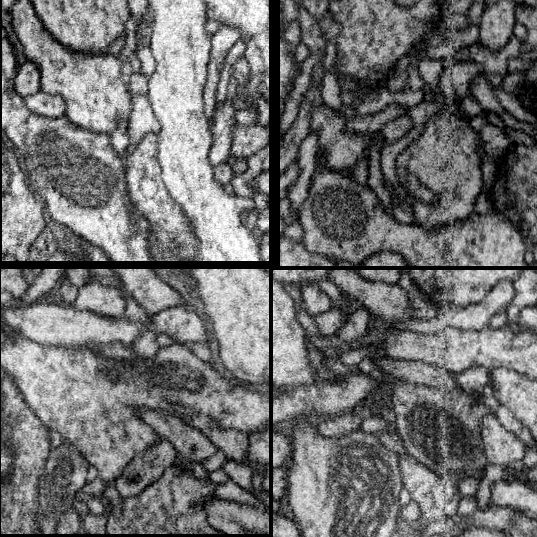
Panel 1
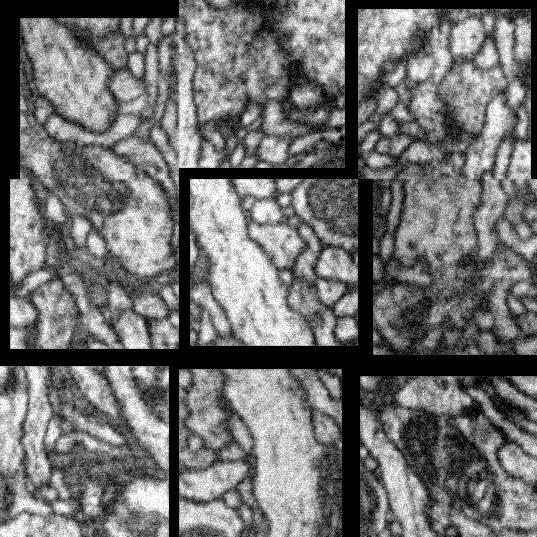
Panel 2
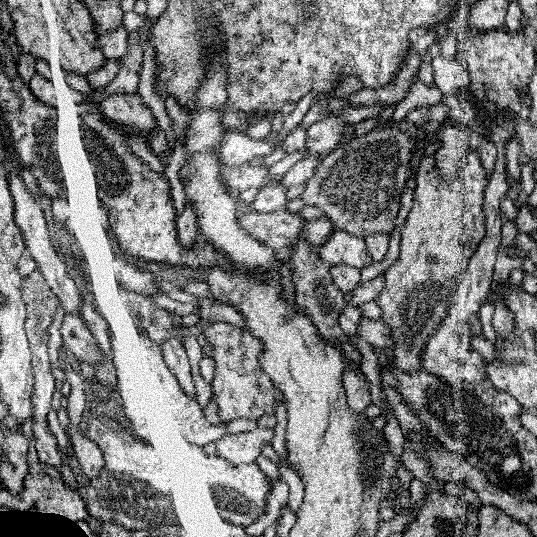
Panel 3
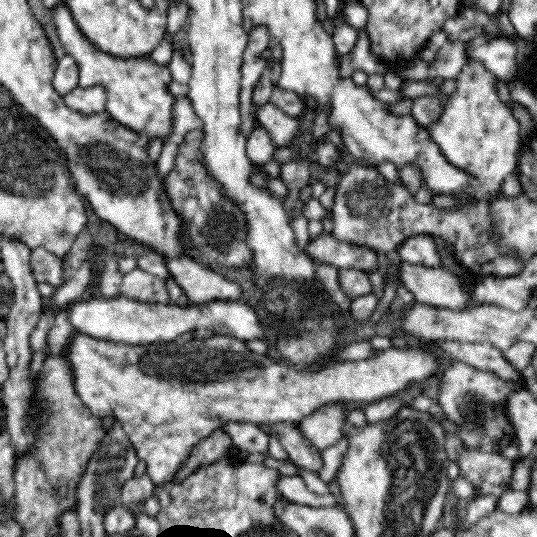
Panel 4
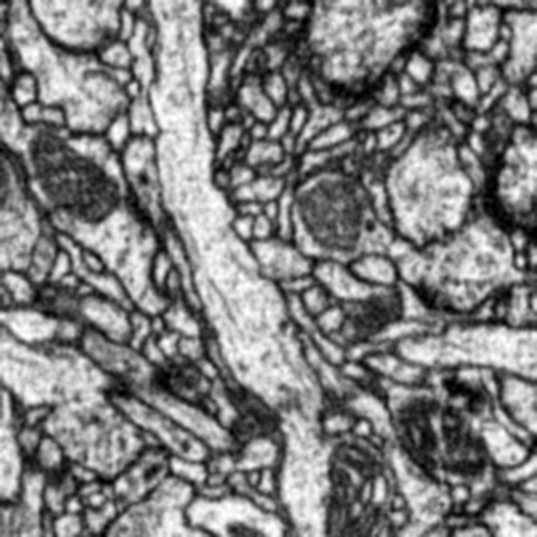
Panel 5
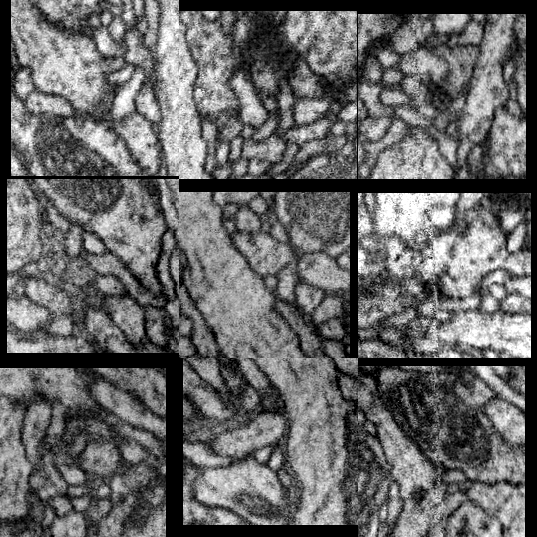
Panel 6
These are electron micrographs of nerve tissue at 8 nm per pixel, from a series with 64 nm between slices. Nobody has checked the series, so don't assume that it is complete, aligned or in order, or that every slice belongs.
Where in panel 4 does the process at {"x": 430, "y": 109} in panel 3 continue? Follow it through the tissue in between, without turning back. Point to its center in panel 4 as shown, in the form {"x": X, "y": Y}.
{"x": 426, "y": 109}

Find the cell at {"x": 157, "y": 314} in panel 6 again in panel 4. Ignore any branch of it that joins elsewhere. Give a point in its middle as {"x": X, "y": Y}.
{"x": 178, "y": 297}

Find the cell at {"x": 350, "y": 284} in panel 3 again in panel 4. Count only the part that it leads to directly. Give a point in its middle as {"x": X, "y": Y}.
{"x": 355, "y": 283}

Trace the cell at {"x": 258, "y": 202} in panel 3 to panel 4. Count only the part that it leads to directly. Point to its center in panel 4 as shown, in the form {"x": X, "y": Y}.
{"x": 314, "y": 210}

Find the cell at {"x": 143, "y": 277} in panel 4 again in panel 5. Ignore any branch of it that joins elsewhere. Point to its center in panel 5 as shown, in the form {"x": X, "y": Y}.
{"x": 104, "y": 312}

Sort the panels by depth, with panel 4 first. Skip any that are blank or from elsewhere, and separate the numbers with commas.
4, 1, 5, 6, 2, 3

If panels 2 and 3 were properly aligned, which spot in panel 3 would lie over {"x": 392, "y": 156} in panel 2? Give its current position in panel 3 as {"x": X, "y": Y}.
{"x": 424, "y": 124}

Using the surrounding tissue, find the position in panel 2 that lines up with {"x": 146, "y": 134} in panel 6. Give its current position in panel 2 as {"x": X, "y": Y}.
{"x": 162, "y": 165}

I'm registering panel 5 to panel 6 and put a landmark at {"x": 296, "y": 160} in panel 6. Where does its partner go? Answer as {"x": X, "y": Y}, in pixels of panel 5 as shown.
{"x": 304, "y": 169}

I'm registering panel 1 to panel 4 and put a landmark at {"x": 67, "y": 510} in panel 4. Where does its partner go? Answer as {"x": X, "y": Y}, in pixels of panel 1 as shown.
{"x": 16, "y": 516}

